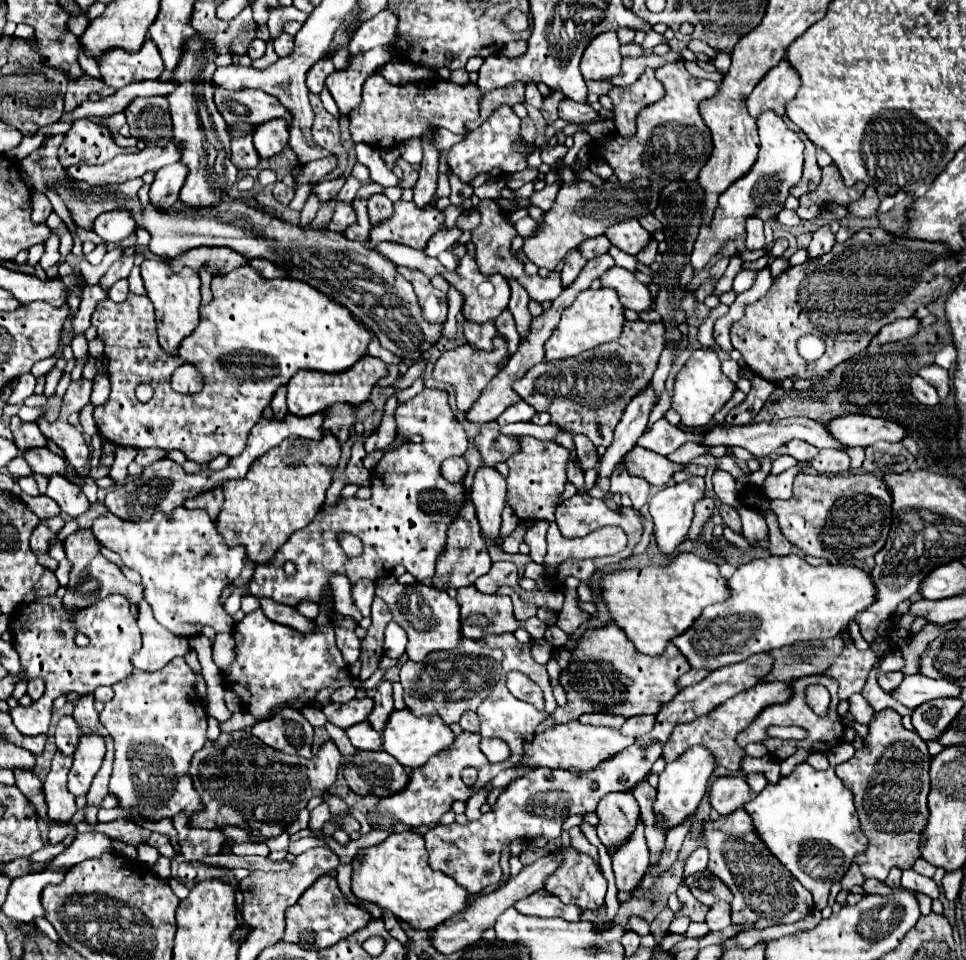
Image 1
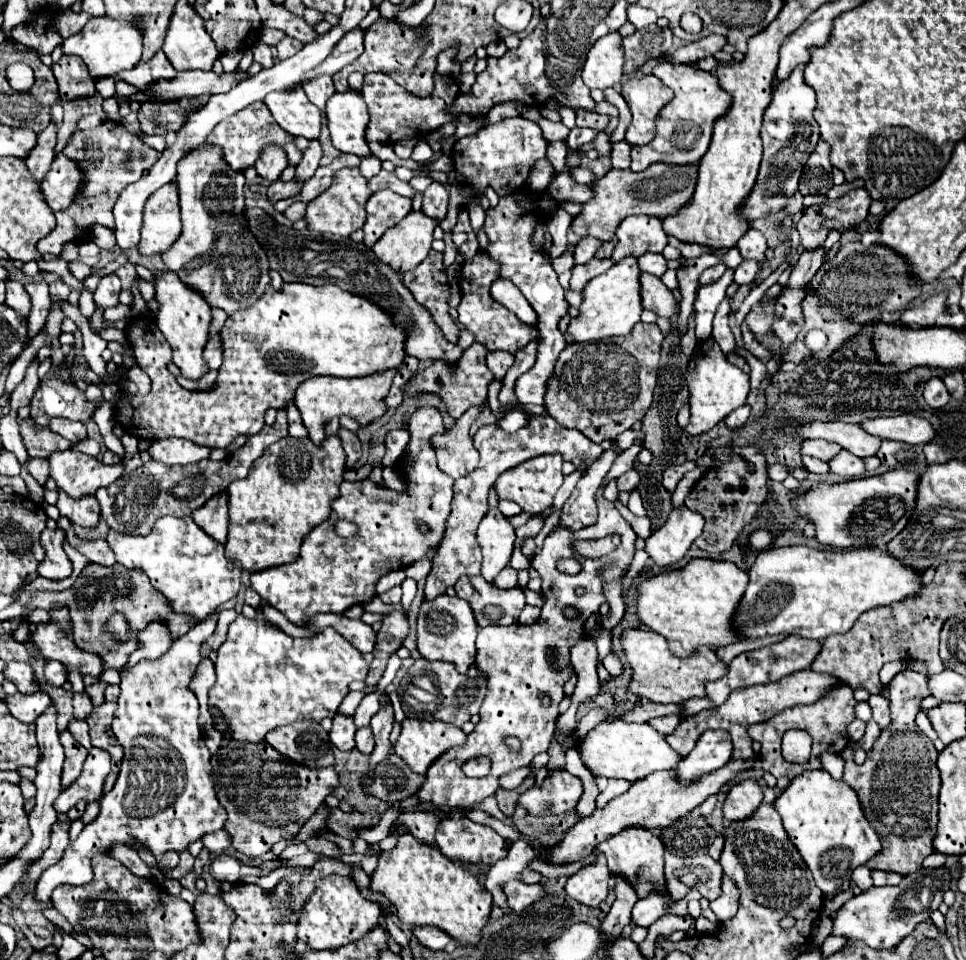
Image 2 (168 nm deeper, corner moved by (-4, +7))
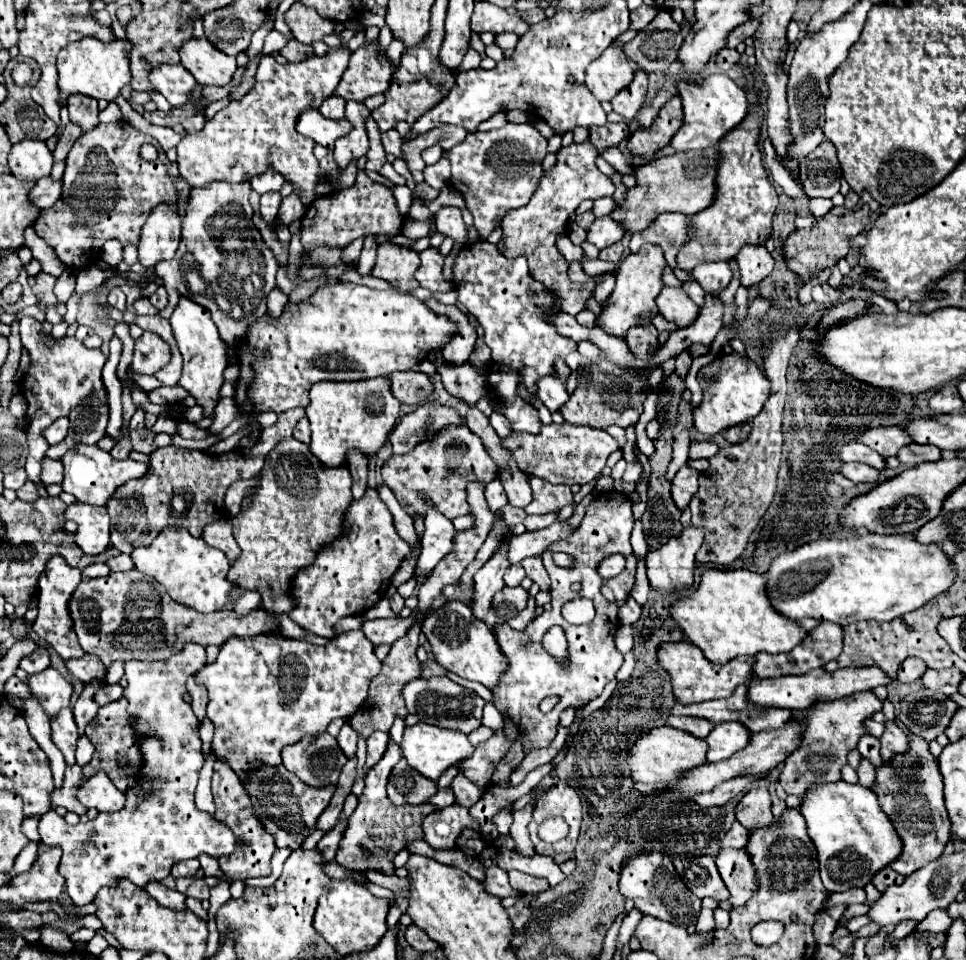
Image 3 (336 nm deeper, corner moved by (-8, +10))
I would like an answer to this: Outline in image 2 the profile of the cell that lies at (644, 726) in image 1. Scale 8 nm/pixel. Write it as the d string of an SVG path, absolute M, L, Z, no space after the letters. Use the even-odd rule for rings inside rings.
M662 716L662 718L654 718L648 722L652 728L656 728L662 734L670 734L676 730L676 726L680 724L680 716Z

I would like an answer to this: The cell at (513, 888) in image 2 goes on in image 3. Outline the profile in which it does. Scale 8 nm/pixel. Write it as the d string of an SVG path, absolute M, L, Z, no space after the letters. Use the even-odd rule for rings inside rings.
M490 867L486 869L486 879L484 879L484 887L488 893L504 899L504 897L518 897L518 891L508 883L506 871L502 871L500 867Z

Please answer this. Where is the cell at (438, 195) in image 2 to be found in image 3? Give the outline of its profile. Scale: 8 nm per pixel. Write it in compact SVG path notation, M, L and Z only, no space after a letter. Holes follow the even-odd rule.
M440 207L440 211L436 213L436 229L438 233L448 235L458 243L464 243L466 239L466 225L458 207Z

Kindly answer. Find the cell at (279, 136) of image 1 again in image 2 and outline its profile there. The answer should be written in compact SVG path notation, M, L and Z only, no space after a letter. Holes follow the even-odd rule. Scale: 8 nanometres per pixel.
M268 148L268 152L264 152L264 156L260 156L260 160L256 162L256 172L264 180L274 182L280 178L286 166L288 166L288 160L284 160L284 154L280 152L280 148Z

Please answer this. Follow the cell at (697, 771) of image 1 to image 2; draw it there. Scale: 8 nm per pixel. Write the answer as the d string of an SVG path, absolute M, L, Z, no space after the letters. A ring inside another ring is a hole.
M708 730L700 736L694 750L680 760L676 772L682 782L692 782L700 774L714 772L732 758L732 738L726 730Z

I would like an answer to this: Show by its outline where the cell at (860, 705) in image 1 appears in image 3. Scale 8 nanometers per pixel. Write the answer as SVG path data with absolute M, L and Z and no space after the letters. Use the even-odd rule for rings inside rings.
M884 701L882 705L882 713L886 717L884 721L884 735L880 737L880 743L882 743L882 759L890 759L894 757L896 753L904 753L908 749L908 743L906 743L906 735L904 731L896 725L896 715L894 715L894 705L892 701Z

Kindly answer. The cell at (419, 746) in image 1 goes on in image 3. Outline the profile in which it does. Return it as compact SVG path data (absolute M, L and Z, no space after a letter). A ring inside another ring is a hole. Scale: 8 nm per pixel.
M422 721L416 723L414 727L404 729L404 739L400 747L402 747L402 755L408 761L408 765L412 765L412 769L416 769L418 773L422 773L424 777L432 781L436 781L442 775L442 771L446 771L448 767L470 757L474 751L474 745L468 741L466 733L452 731L452 729L440 729L436 725L428 725Z

